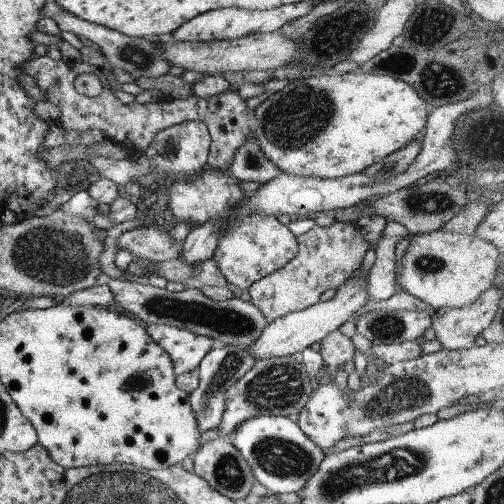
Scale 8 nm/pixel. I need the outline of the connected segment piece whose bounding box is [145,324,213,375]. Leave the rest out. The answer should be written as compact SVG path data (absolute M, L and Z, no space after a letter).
M147 324L145 332L171 359L173 374L180 375L193 370L211 350L213 340L207 336L193 334L185 328L165 324Z

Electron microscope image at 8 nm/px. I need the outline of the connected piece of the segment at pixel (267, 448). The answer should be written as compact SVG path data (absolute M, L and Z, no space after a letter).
M268 413L253 416L233 428L233 435L231 444L249 464L255 480L268 494L296 493L305 484L305 480L317 472L317 466L324 457L321 448L317 448L317 444L313 444L313 440L301 432L297 423L286 416Z

